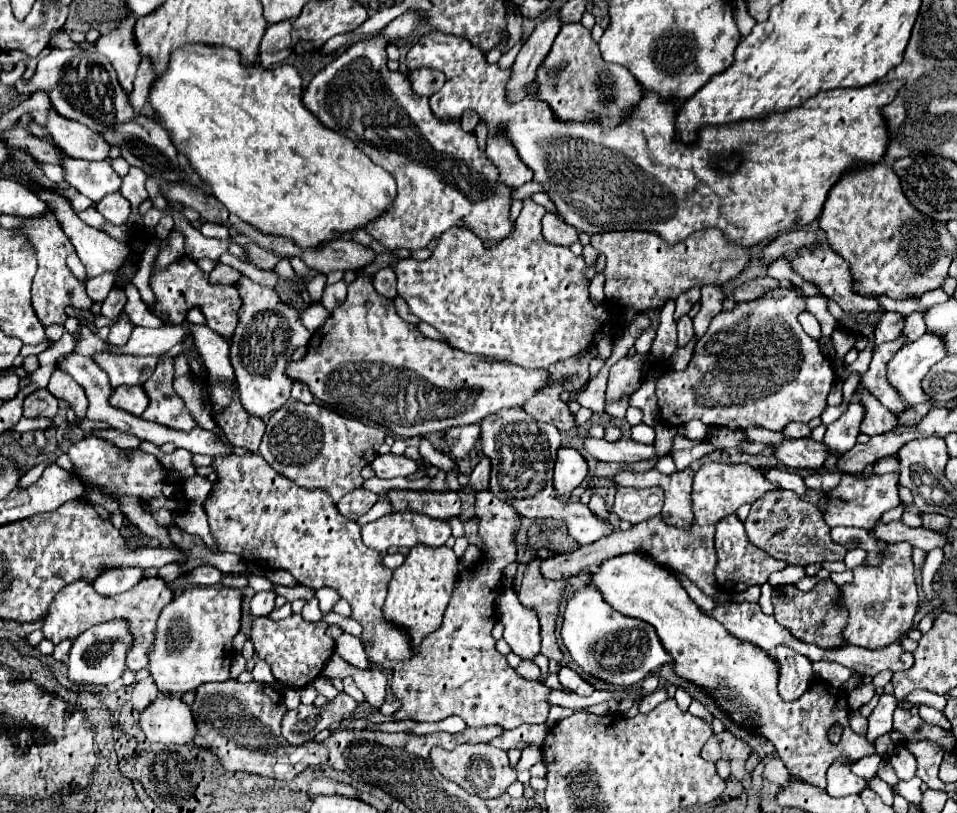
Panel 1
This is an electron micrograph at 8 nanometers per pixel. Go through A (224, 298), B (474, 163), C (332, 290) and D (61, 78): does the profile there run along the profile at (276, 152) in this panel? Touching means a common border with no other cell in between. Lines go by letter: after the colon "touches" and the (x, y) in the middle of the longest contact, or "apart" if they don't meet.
A: apart
B: touches (356, 147)
C: apart
D: touches (169, 134)

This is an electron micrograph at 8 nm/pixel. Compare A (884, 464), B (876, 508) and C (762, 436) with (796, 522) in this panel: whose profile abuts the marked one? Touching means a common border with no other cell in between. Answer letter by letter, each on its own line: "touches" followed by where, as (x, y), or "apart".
A: apart
B: touches (809, 501)
C: apart

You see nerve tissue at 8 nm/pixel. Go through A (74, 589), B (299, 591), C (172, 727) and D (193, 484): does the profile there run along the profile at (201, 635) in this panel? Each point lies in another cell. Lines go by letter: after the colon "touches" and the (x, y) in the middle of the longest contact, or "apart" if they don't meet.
A: touches (153, 631)
B: apart
C: touches (171, 694)
D: apart

